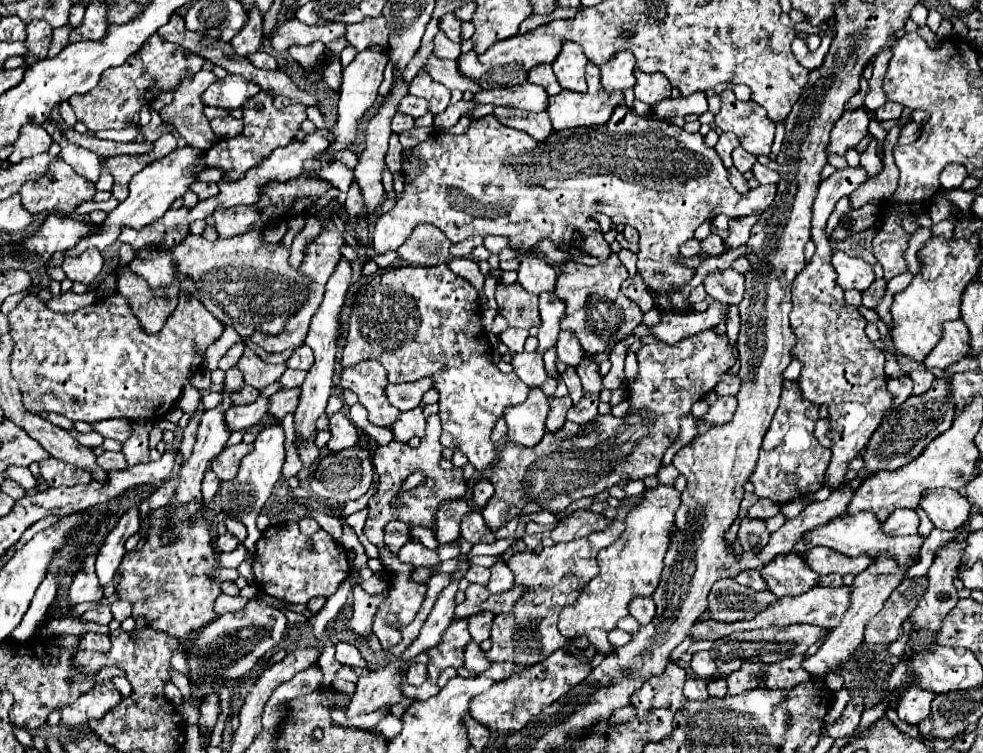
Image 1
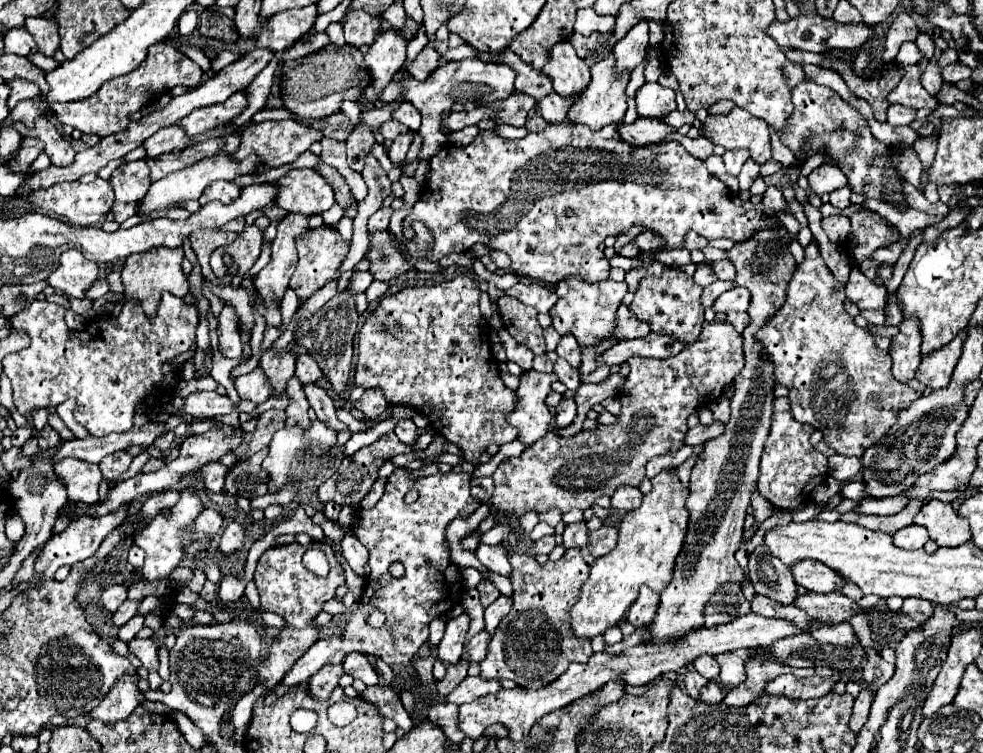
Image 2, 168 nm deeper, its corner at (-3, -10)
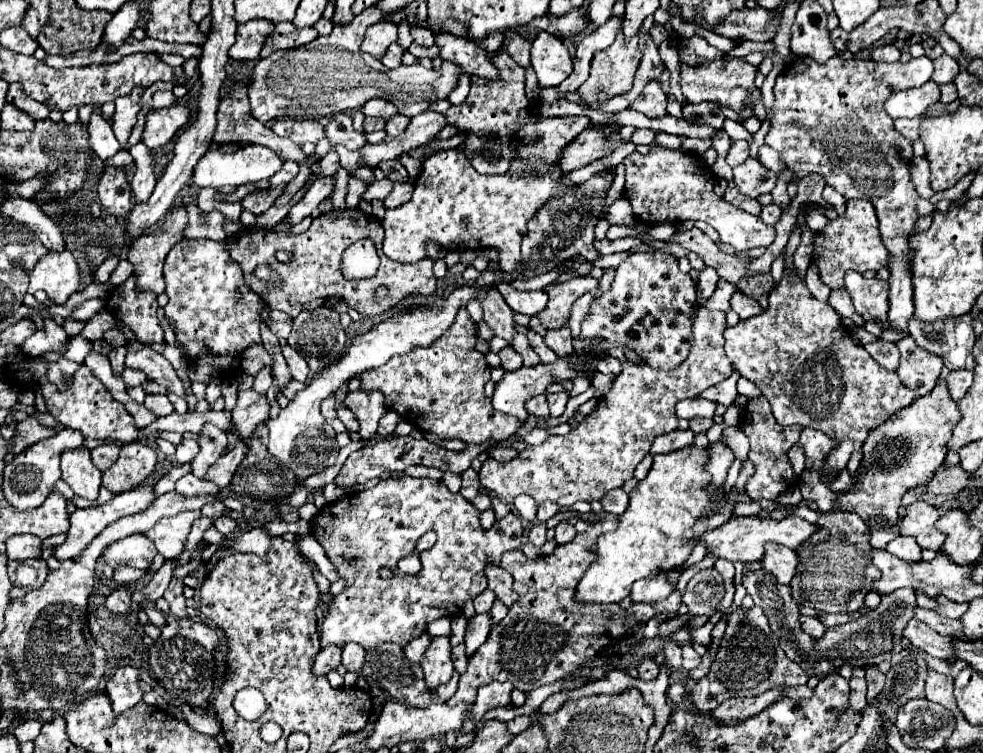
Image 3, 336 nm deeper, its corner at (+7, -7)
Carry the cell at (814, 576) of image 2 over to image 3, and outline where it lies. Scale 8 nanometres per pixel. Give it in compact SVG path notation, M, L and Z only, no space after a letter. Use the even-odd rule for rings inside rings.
M767 543L765 547L765 555L761 559L765 571L769 571L771 575L775 575L775 579L783 585L789 585L789 581L795 575L797 569L797 555L795 551L783 547L783 545L775 545L775 543Z

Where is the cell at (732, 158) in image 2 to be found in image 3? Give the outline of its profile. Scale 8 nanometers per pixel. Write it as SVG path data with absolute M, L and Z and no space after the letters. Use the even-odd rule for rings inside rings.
M735 141L729 149L729 155L727 155L727 163L731 167L737 167L739 163L745 163L749 159L749 143L747 141Z

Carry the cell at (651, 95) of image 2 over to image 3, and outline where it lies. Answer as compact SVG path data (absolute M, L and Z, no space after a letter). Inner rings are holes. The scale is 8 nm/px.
M655 81L647 83L643 93L639 95L639 99L631 105L631 109L641 111L641 113L645 113L651 119L667 115L665 107L667 107L667 95L665 95L665 91Z

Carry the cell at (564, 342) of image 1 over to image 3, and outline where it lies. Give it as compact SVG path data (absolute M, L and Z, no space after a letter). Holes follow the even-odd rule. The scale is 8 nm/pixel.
M561 327L561 329L547 329L547 335L543 337L545 345L555 351L557 357L567 357L573 353L571 347L571 331L569 327Z

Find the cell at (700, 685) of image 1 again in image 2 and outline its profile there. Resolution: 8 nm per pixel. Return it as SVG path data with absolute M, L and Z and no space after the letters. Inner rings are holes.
M691 664L687 666L687 670L689 670L689 672L685 674L685 692L687 692L691 698L699 700L699 692L701 692L701 688L707 684L707 680L705 680L703 676L699 676Z

